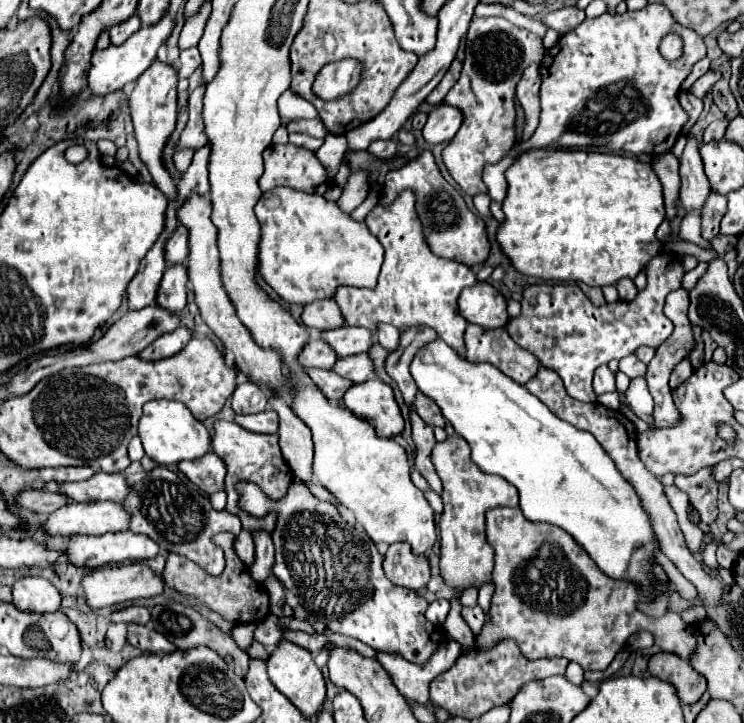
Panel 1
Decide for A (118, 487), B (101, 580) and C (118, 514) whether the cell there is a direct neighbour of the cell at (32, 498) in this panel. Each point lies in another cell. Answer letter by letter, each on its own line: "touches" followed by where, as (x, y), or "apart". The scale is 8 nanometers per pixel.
A: touches (63, 494)
B: apart
C: touches (57, 509)

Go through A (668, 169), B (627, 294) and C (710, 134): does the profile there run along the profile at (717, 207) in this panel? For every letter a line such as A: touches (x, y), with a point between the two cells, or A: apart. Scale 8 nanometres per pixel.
A: apart
B: apart
C: apart

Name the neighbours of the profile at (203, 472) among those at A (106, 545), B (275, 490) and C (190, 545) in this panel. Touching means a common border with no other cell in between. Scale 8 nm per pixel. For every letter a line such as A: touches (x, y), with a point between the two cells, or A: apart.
A: apart
B: touches (225, 466)
C: touches (191, 481)

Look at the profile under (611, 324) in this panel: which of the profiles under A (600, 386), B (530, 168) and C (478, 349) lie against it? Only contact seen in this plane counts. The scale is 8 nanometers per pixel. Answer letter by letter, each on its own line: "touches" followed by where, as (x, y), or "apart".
A: touches (593, 375)
B: touches (652, 258)
C: touches (522, 346)

